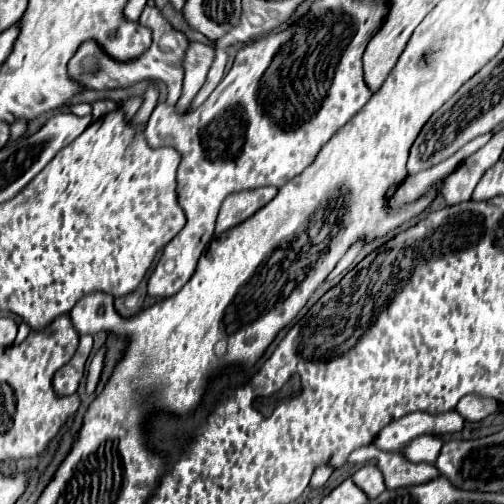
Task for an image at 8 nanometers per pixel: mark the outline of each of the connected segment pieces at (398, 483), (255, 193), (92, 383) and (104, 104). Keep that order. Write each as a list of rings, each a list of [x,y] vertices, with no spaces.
[[[391,451],[377,453],[377,467],[381,469],[381,473],[385,477],[387,489],[419,485],[419,483],[425,483],[439,475],[435,465],[411,463],[405,459],[403,453],[391,453]]]
[[[267,186],[261,187],[261,189],[251,189],[251,191],[231,193],[219,209],[215,235],[221,235],[221,233],[229,231],[231,227],[239,225],[241,221],[249,219],[257,209],[261,209],[267,201],[271,201],[277,191],[277,188]]]
[[[101,347],[97,351],[97,355],[93,357],[91,365],[89,365],[89,373],[87,373],[87,381],[85,381],[85,391],[91,395],[97,387],[97,381],[99,381],[99,375],[101,375],[101,369],[103,369],[103,357],[105,357],[105,349]]]
[[[100,100],[94,103],[91,103],[92,107],[92,117],[94,121],[104,117],[107,113],[115,110],[118,107],[118,104],[111,100]]]

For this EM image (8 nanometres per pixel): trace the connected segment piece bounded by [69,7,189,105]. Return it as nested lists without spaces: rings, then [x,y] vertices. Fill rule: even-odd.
[[[145,7],[145,11],[141,13],[139,18],[139,24],[145,27],[149,27],[153,31],[153,41],[151,41],[151,47],[147,51],[143,51],[143,55],[139,55],[137,59],[129,59],[129,61],[115,61],[113,57],[109,57],[107,53],[103,51],[97,51],[95,57],[99,57],[99,65],[101,65],[101,71],[97,75],[81,75],[81,61],[83,61],[83,55],[81,53],[75,53],[75,55],[69,61],[69,77],[79,83],[81,87],[85,89],[115,89],[129,87],[137,81],[144,79],[159,79],[167,85],[169,89],[169,95],[167,95],[167,103],[169,105],[175,105],[177,99],[181,97],[181,89],[183,89],[183,53],[189,45],[187,37],[179,31],[175,31],[165,19],[163,15],[159,13],[159,9],[155,7]]]

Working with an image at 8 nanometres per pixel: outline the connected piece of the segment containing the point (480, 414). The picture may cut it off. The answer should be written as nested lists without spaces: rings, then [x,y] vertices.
[[[467,395],[457,405],[457,413],[467,421],[481,421],[487,415],[495,413],[497,409],[499,409],[497,401],[491,401],[491,399],[479,397],[479,395]]]

